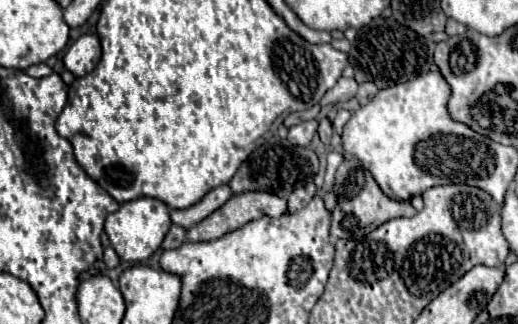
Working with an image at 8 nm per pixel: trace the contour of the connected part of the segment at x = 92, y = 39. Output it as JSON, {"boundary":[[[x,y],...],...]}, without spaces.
{"boundary":[[[81,35],[65,53],[63,63],[75,75],[83,77],[97,67],[101,59],[101,43],[97,35]]]}

